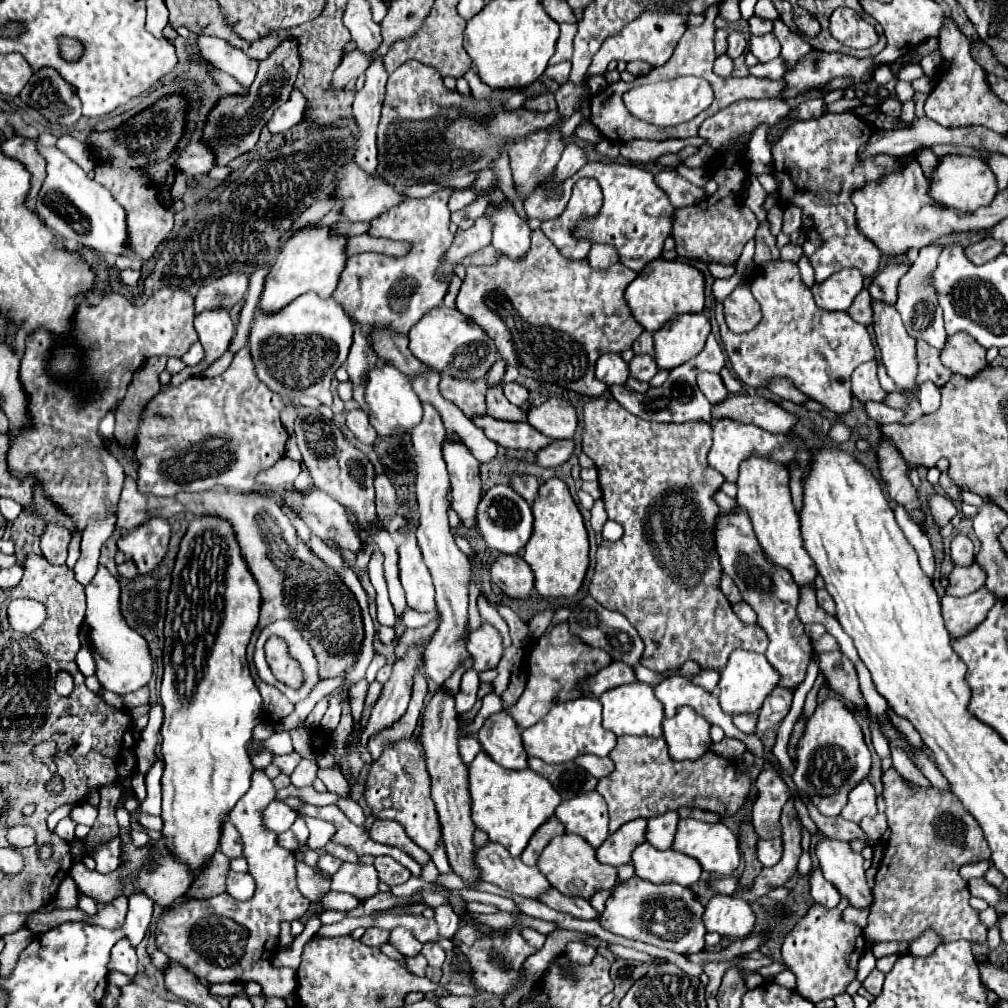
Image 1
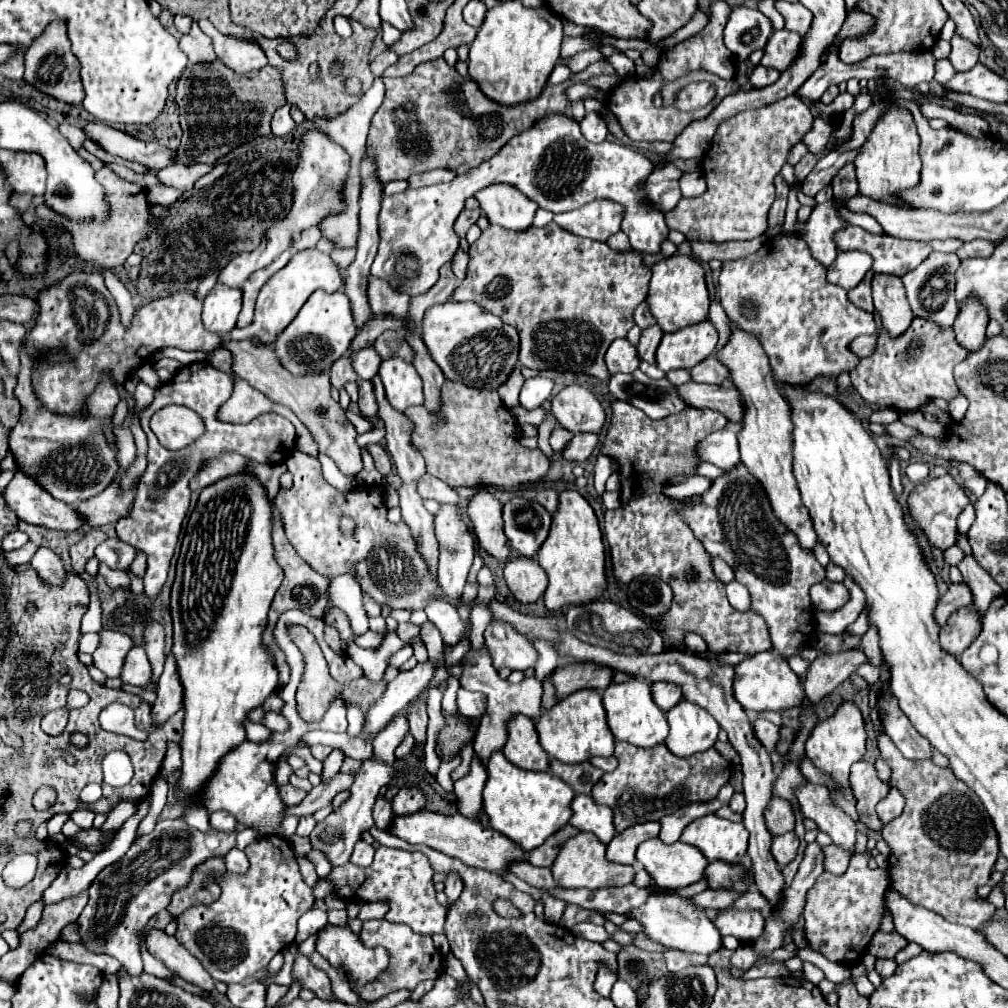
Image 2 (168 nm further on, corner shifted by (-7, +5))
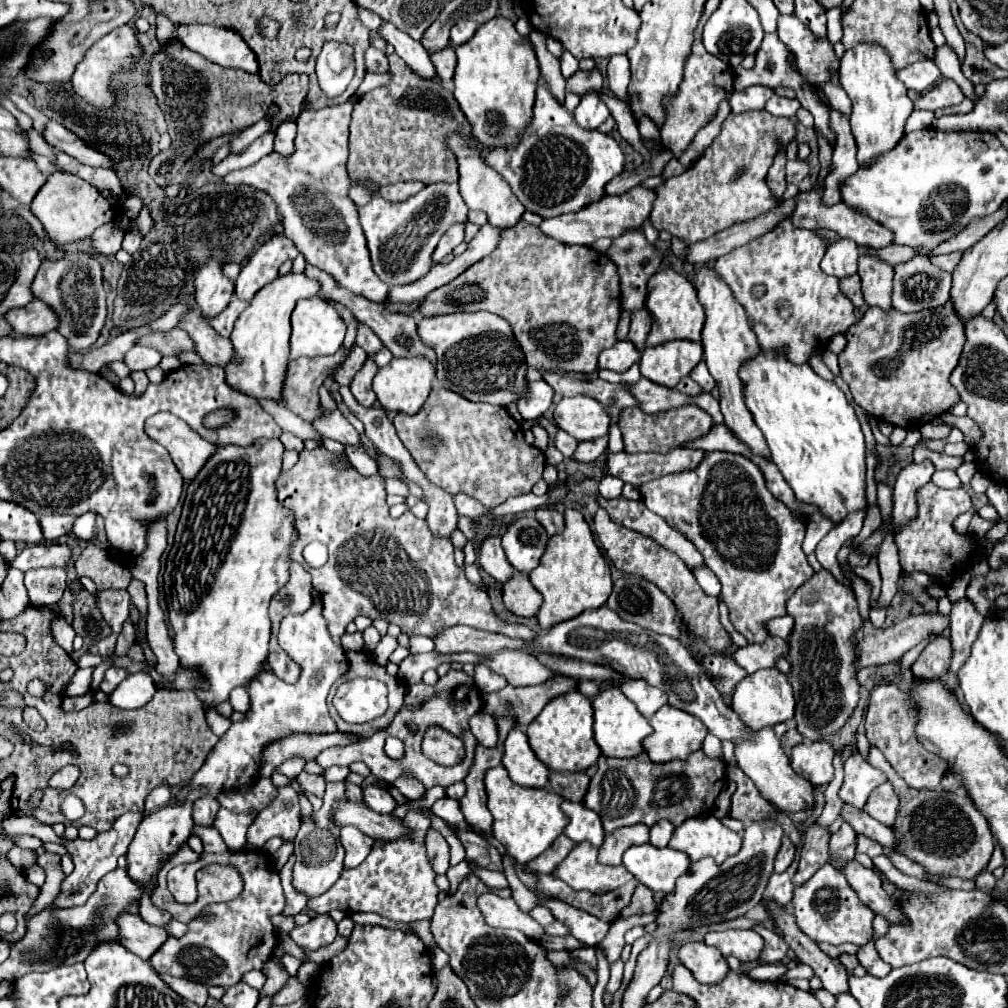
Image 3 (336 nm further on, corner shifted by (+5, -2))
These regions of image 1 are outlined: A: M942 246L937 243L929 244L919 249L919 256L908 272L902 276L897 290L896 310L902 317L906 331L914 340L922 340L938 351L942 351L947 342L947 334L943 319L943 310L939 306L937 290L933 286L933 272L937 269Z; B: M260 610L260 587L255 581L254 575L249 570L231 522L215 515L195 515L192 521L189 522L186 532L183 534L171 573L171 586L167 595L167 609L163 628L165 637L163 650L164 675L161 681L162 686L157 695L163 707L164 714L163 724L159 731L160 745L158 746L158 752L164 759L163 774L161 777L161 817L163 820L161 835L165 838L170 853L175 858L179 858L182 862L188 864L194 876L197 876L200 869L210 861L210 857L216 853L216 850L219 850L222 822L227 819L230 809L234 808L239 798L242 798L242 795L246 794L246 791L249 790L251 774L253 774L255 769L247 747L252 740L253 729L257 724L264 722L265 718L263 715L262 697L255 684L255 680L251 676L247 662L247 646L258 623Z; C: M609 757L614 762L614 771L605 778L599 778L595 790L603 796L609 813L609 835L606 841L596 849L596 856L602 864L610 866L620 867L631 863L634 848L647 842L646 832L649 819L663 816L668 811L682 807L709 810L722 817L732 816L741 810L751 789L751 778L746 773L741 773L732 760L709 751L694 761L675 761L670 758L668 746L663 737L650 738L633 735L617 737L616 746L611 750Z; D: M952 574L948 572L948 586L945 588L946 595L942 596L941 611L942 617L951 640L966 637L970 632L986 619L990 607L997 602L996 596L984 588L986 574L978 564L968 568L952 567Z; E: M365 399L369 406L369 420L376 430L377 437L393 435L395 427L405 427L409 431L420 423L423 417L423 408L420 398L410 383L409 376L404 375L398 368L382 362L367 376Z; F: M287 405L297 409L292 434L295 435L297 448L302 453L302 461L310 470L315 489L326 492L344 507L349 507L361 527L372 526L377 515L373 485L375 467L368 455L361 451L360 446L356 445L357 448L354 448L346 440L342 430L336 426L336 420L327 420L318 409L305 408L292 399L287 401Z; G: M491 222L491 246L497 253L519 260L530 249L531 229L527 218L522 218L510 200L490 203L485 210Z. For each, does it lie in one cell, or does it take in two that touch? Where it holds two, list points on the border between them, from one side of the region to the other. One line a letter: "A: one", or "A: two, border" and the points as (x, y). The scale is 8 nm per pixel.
A: one
B: one
C: two, border (646, 821), (642, 817), (637, 817), (609, 833)
D: two, border (983, 587), (979, 587), (961, 597), (946, 595)
E: one
F: one
G: one

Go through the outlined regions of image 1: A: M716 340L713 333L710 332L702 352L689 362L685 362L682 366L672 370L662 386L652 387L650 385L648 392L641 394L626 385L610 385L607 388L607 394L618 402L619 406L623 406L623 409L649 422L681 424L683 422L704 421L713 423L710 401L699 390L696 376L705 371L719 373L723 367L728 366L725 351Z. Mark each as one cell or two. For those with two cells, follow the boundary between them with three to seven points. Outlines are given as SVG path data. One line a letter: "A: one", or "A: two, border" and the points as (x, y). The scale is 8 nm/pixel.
A: one

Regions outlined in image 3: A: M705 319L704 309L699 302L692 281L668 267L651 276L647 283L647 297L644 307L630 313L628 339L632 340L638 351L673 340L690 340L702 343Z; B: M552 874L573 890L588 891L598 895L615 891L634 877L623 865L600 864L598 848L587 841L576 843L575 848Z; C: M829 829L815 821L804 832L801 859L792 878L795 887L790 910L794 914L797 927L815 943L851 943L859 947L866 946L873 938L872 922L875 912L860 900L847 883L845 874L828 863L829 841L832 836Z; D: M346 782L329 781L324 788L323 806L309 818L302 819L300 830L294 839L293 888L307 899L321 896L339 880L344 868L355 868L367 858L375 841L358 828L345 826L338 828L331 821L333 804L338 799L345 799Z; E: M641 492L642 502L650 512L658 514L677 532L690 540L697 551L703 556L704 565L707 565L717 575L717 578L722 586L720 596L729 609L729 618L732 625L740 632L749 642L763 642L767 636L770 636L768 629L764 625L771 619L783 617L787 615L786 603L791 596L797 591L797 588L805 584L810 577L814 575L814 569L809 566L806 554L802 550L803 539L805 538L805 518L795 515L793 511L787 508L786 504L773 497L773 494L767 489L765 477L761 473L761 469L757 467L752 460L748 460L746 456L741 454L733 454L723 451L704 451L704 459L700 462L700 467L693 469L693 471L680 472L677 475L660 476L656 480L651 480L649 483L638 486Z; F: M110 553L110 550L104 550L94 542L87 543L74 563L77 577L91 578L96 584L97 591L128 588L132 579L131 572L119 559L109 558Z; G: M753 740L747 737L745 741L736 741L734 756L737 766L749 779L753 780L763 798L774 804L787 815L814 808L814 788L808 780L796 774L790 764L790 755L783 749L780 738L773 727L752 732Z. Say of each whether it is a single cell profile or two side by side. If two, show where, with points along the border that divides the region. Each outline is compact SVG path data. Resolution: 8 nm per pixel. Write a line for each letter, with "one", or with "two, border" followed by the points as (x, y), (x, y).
A: two, border (644, 306), (652, 320), (650, 330), (645, 338), (646, 346)
B: one
C: two, border (827, 863), (821, 865), (803, 883), (795, 886)
D: two, border (340, 829), (339, 841), (343, 851), (344, 867)
E: one
F: one
G: one

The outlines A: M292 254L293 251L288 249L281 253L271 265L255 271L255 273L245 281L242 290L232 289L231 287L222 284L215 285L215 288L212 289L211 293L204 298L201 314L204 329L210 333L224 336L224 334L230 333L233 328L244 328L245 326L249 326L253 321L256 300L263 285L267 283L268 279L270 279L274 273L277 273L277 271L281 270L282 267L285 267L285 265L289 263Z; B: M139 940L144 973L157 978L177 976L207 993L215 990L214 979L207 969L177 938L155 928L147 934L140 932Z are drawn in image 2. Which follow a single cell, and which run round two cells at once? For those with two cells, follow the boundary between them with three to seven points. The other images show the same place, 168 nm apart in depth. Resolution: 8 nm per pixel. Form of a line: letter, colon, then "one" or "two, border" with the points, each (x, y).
A: two, border (242, 290), (241, 308), (236, 318), (236, 327)
B: two, border (146, 934), (145, 948), (155, 958), (160, 960), (174, 976)

